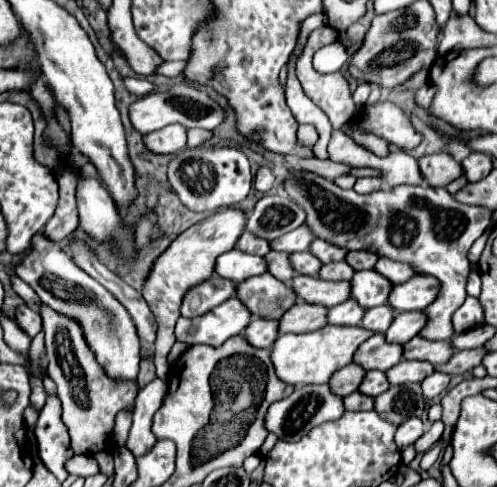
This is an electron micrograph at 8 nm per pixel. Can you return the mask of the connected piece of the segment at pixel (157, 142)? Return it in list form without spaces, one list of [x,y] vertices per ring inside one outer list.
[[[181,124],[165,126],[163,130],[145,136],[145,144],[155,154],[175,154],[187,146],[187,128]]]

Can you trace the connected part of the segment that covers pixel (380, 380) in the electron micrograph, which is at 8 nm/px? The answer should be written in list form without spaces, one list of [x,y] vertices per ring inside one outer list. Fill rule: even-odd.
[[[371,370],[371,372],[367,372],[365,374],[365,380],[361,382],[361,386],[359,386],[359,390],[363,392],[363,394],[369,394],[369,396],[379,396],[381,392],[385,392],[389,388],[389,380],[385,378],[385,372],[381,372],[381,370]]]

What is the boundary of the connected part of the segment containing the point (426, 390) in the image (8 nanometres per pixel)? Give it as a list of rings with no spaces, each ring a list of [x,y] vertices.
[[[433,372],[429,378],[423,380],[423,394],[425,398],[435,398],[439,396],[451,382],[451,376],[449,374],[441,374],[441,372]]]

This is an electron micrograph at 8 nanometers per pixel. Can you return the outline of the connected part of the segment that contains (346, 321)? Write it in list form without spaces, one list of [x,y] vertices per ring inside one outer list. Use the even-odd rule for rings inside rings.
[[[349,298],[347,302],[329,308],[329,324],[337,324],[337,326],[357,326],[361,324],[361,318],[365,316],[365,310],[361,310],[361,306],[357,306],[357,302],[353,302],[353,298]]]

